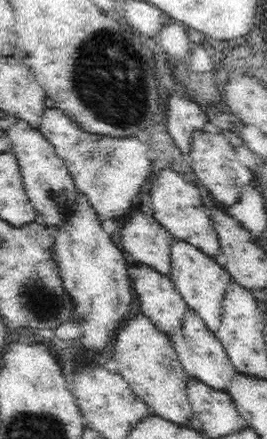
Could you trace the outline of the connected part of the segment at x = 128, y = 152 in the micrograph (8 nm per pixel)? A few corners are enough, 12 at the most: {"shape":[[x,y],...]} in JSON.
{"shape":[[56,107],[39,131],[101,223],[153,175],[139,137],[87,133]]}

